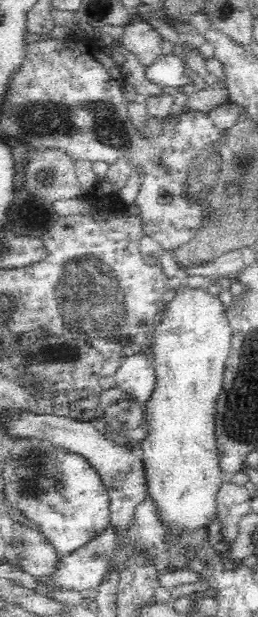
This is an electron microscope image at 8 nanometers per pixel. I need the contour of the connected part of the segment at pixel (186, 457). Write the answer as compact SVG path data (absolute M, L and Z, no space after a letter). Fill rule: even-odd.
M182 285L174 292L172 300L162 305L148 347L156 375L154 392L150 400L143 404L147 432L140 442L147 468L148 494L155 496L160 503L165 520L191 528L210 524L217 517L215 498L225 477L219 467L220 453L217 452L214 420L223 384L223 370L233 338L227 310L220 298L220 289Z

